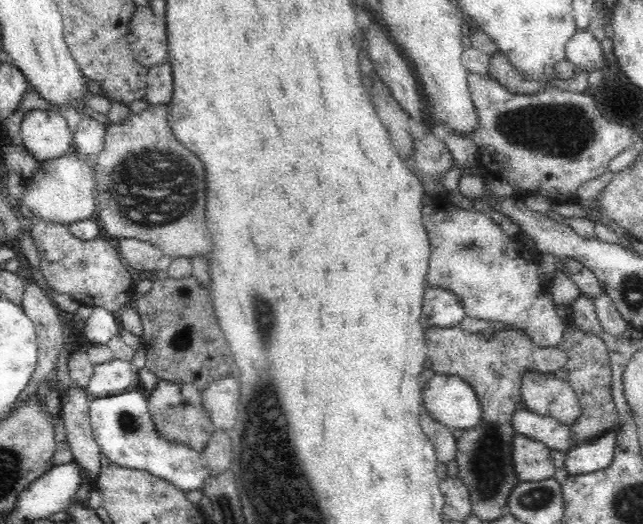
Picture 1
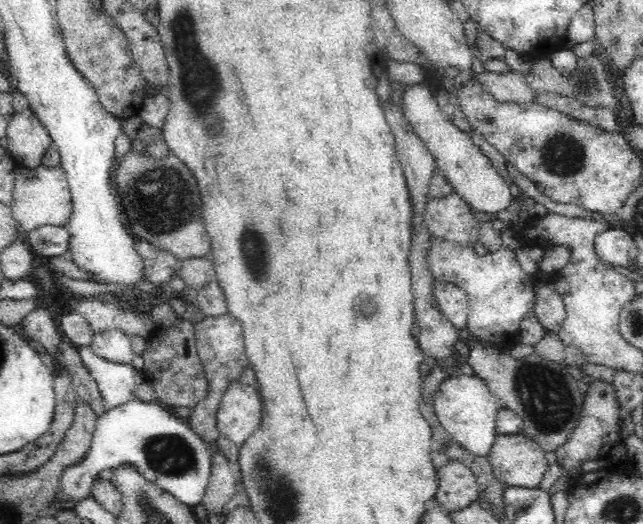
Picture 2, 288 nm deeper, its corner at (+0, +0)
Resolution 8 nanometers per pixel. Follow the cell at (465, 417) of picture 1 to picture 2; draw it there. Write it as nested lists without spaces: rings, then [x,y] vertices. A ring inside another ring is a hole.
[[[456,374],[456,376],[450,376],[448,380],[444,380],[440,390],[434,396],[434,408],[436,408],[438,420],[442,422],[446,432],[450,432],[450,436],[456,444],[460,444],[470,454],[476,454],[482,458],[486,458],[490,454],[490,450],[498,438],[496,418],[498,418],[498,412],[502,406],[480,376]]]

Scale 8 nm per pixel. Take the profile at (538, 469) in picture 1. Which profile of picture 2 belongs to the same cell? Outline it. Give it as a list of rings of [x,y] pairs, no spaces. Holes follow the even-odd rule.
[[[524,434],[500,436],[492,446],[490,460],[494,476],[510,488],[538,488],[548,472],[544,450]]]

